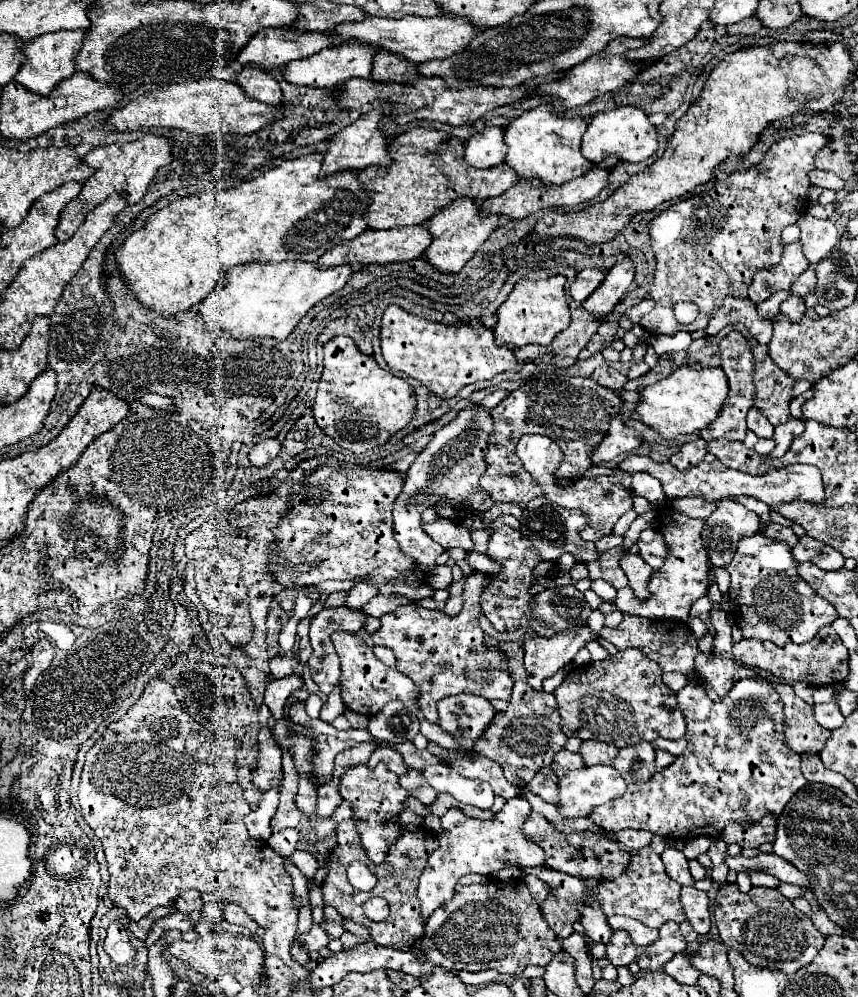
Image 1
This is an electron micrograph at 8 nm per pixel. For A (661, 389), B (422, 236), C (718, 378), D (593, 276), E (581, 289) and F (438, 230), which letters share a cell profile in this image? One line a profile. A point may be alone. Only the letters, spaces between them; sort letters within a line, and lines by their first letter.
A C
B
D E
F

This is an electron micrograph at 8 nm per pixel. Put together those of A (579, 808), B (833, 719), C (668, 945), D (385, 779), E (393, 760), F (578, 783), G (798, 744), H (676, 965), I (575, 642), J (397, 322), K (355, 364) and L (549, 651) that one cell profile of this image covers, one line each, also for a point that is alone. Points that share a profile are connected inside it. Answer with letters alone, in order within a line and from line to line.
A F
B
C
D
E
G
H
I L
J
K

